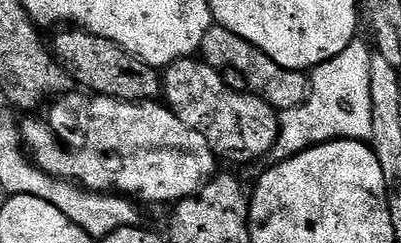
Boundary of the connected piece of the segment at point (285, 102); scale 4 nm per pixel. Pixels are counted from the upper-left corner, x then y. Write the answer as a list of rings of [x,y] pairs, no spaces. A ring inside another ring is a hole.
[[[214,26],[207,30],[201,43],[199,56],[204,63],[210,64],[222,74],[229,68],[239,70],[239,74],[243,74],[243,78],[247,78],[249,91],[261,100],[266,100],[270,106],[277,109],[278,113],[303,106],[309,98],[311,80],[306,73],[287,70],[283,66],[279,66],[279,62],[267,58],[267,54],[263,54],[263,50],[259,50],[254,44],[239,38],[239,34],[226,28]]]

